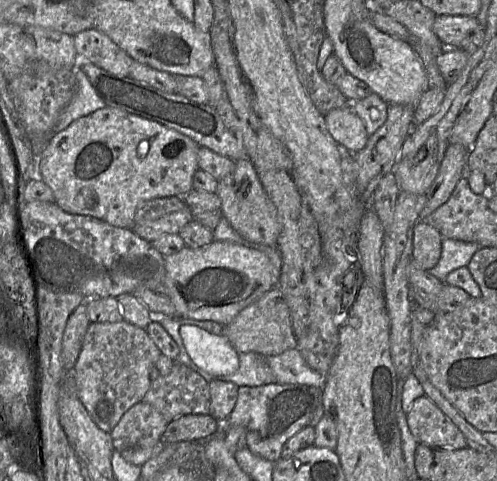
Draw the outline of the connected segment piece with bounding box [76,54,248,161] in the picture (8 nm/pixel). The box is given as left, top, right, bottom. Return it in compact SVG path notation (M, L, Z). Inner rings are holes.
M78 54L76 68L86 74L106 107L118 108L130 114L158 122L188 136L200 147L210 149L214 153L234 161L248 159L247 152L242 143L225 126L215 108L208 103L195 103L182 95L164 92L145 82L129 77L118 77L95 66L88 60L82 60Z

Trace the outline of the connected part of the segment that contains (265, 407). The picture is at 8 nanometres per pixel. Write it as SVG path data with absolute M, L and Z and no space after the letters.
M272 383L262 386L241 386L238 388L238 397L235 407L226 419L225 430L243 426L246 429L246 447L255 455L271 462L281 459L283 445L309 423L315 411L323 404L323 389L307 385Z

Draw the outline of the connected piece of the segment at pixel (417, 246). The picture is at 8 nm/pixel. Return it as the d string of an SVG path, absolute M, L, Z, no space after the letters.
M419 220L413 229L412 260L423 270L432 269L441 256L443 236L426 221Z

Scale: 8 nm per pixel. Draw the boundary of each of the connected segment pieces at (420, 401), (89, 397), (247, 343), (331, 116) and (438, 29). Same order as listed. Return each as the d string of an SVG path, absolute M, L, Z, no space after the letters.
M425 395L413 401L407 424L418 444L445 449L467 446L459 428Z
M125 320L89 325L73 376L78 399L101 430L110 433L126 411L143 401L152 383L151 370L160 355L146 330Z
M274 287L260 299L240 311L229 324L223 326L223 334L241 353L253 352L270 357L297 347L290 310L279 287Z
M351 103L331 110L325 119L331 136L349 152L359 152L365 147L369 135Z
M437 15L433 30L446 47L459 48L479 26L479 21L473 16Z

